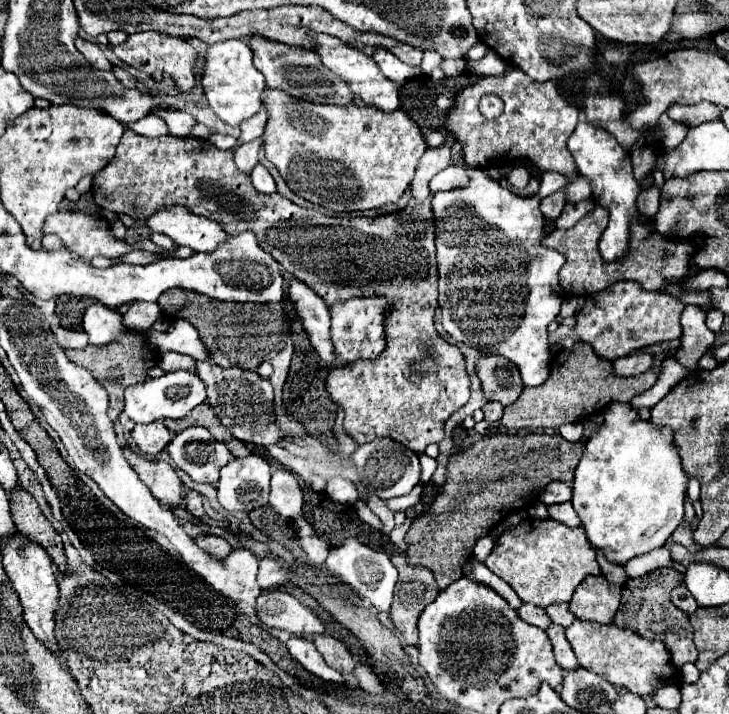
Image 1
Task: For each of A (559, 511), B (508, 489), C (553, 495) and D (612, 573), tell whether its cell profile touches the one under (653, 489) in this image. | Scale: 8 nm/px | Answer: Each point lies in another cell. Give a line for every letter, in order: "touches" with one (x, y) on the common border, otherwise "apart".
A: touches (576, 512)
B: touches (579, 461)
C: touches (572, 491)
D: touches (606, 557)

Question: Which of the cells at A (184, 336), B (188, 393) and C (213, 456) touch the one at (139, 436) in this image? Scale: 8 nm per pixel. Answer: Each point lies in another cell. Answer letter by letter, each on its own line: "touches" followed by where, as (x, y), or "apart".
A: apart
B: touches (148, 422)
C: touches (169, 441)

